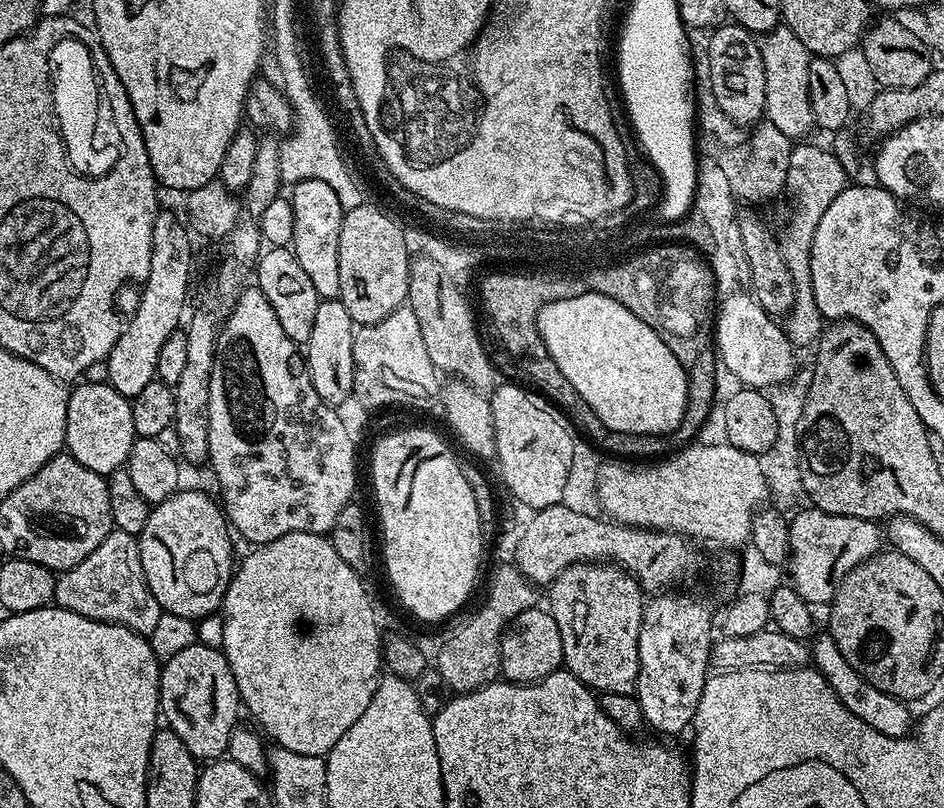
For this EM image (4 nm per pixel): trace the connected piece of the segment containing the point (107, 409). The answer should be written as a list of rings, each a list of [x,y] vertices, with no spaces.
[[[107,382],[80,383],[75,385],[76,389],[73,387],[68,393],[64,435],[66,452],[78,462],[82,462],[82,466],[107,478],[111,472],[121,471],[127,465],[132,444],[138,438],[134,430],[132,401],[129,397],[118,394],[118,390],[114,390]]]

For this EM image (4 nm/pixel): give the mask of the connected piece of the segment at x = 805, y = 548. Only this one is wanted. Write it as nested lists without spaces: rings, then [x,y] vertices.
[[[808,506],[805,512],[798,513],[796,517],[793,515],[788,533],[790,542],[786,568],[792,571],[790,584],[809,606],[831,605],[846,574],[882,548],[882,528],[877,521],[830,514],[815,506]]]

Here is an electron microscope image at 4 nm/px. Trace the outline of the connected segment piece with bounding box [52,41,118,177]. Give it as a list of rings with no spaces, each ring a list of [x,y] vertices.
[[[64,41],[52,53],[52,73],[56,85],[56,104],[59,108],[62,135],[67,137],[67,146],[71,153],[70,162],[77,167],[78,172],[88,174],[92,172],[106,174],[108,164],[118,162],[116,152],[108,143],[98,146],[96,132],[99,124],[96,123],[96,91],[95,81],[92,80],[91,60],[85,51],[86,45],[82,42],[73,43]]]

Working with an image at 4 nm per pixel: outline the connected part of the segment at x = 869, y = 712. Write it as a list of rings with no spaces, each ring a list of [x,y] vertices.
[[[827,634],[818,636],[810,644],[811,663],[816,671],[822,674],[822,678],[830,686],[830,690],[834,690],[834,694],[842,702],[842,706],[846,706],[846,710],[850,710],[850,714],[862,718],[862,722],[866,722],[866,726],[878,730],[878,734],[908,736],[914,724],[914,716],[909,705],[898,699],[897,696],[891,696],[870,686],[870,682],[861,678],[854,670],[854,666],[850,666],[850,662],[846,662],[846,658],[842,658],[842,650],[838,650],[832,636]]]

